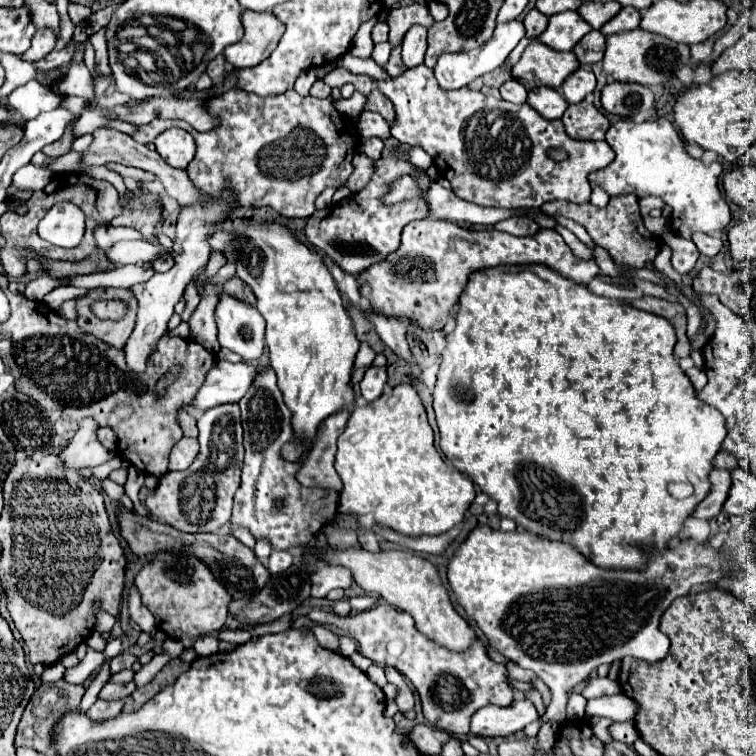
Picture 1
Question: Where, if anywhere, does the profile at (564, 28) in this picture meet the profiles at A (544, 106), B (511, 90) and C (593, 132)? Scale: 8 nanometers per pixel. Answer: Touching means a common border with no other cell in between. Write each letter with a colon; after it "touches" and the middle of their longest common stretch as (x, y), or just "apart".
A: apart
B: apart
C: apart

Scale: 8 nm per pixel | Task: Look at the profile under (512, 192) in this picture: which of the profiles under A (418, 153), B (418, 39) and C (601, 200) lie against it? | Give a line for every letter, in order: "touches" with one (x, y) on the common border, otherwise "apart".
A: touches (424, 151)
B: touches (416, 66)
C: touches (591, 192)

